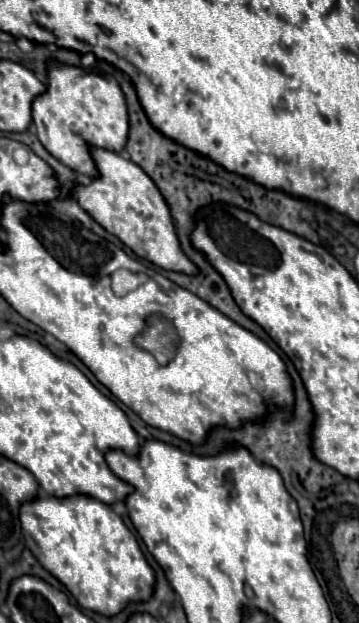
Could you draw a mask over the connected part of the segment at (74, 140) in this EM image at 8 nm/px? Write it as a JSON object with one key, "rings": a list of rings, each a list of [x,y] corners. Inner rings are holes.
{"rings":[[[50,63],[46,91],[32,101],[32,123],[40,143],[66,167],[96,177],[98,171],[88,153],[88,145],[122,151],[128,139],[128,113],[118,81],[88,73],[80,67]]]}

